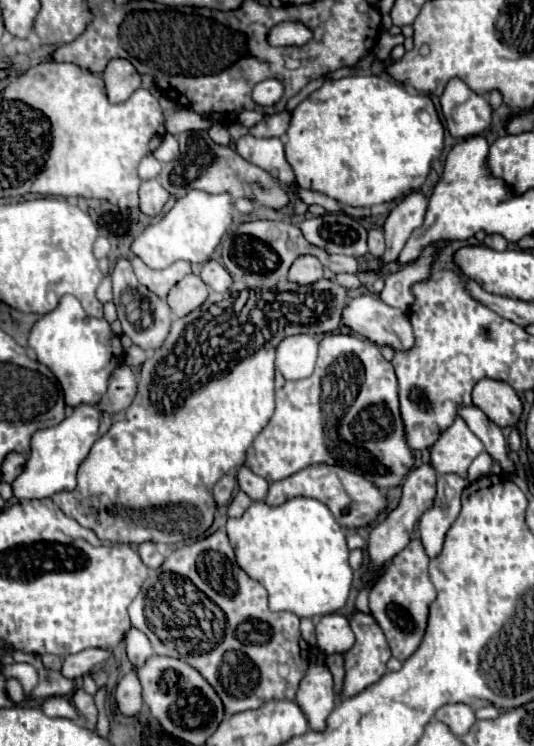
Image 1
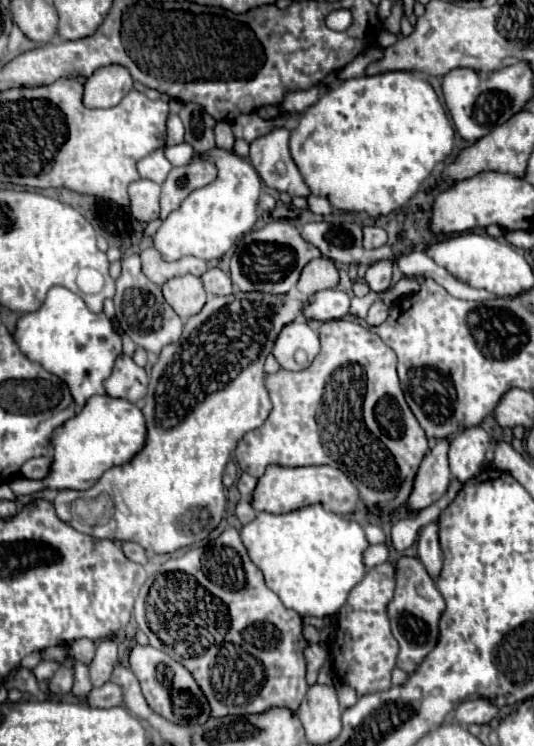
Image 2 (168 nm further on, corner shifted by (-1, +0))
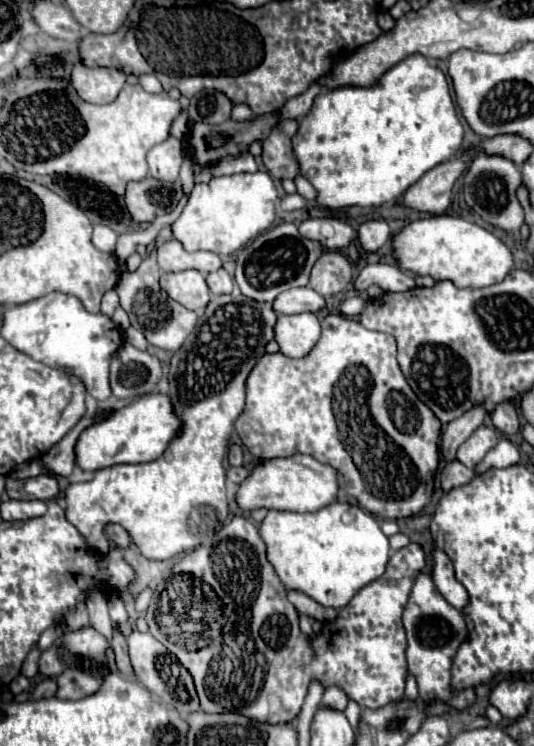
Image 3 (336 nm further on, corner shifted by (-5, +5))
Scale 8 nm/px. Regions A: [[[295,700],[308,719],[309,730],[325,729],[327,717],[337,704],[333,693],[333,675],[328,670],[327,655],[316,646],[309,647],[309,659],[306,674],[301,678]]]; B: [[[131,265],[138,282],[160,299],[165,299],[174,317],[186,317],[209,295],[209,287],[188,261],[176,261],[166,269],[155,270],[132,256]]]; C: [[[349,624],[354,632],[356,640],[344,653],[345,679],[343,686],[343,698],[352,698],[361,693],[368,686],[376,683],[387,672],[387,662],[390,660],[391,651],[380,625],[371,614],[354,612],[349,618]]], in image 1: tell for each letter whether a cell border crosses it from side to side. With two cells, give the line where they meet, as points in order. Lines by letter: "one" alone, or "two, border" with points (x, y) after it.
A: one
B: two, border (192, 271), (187, 273), (167, 293), (165, 299)
C: one

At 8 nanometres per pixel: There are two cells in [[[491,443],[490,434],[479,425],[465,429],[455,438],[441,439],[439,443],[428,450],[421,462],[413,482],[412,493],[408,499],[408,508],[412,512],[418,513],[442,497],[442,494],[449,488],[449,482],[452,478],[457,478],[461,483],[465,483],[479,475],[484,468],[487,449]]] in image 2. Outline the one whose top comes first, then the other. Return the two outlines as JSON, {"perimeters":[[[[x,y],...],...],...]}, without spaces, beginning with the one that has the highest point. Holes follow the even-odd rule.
{"perimeters":[[[[479,425],[465,429],[450,439],[448,460],[452,478],[465,483],[479,475],[484,468],[487,449],[491,443],[490,434]]],[[[444,438],[425,454],[408,499],[407,505],[412,512],[418,513],[429,507],[449,488],[452,479],[448,460],[449,447],[450,439]]]]}

